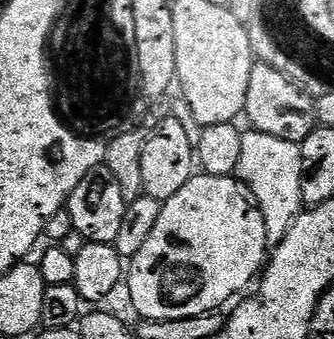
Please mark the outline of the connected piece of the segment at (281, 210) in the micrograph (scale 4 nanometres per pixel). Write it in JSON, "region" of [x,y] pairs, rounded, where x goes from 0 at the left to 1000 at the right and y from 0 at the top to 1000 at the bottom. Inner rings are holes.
{"region":[[[757,381],[728,395],[707,525],[737,555],[749,584],[772,602],[790,640],[799,720],[829,723],[850,711],[886,640],[904,631],[910,602],[898,569],[901,519],[904,440],[895,425],[838,416],[838,404],[802,404],[802,392],[778,392]]]}

